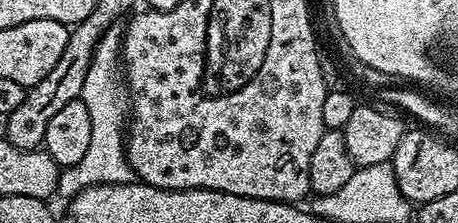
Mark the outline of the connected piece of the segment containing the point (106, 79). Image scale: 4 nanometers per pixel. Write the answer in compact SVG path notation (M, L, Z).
M115 29L103 32L93 53L89 73L81 96L89 109L90 136L85 157L77 165L69 165L59 172L58 194L70 197L98 183L130 183L133 172L125 150L125 128L129 123L129 92L121 78L121 35Z

